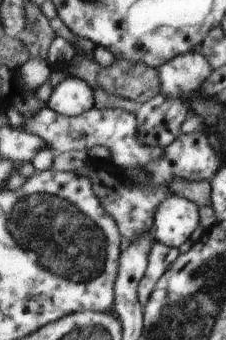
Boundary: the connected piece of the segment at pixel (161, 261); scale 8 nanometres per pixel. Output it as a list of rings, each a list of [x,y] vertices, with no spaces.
[[[153,242],[149,251],[149,263],[145,275],[138,286],[138,299],[141,306],[147,305],[149,297],[155,289],[157,281],[163,277],[163,273],[175,263],[179,257],[177,247],[167,247],[163,243]]]

